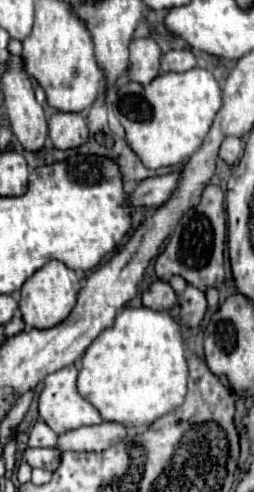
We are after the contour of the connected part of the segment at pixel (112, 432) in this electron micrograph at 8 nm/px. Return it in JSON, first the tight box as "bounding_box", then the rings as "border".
{"bounding_box":[57,422,127,452],"border":[[[101,422],[97,426],[81,426],[57,436],[57,448],[61,452],[101,452],[127,436],[127,428],[115,422]]]}

